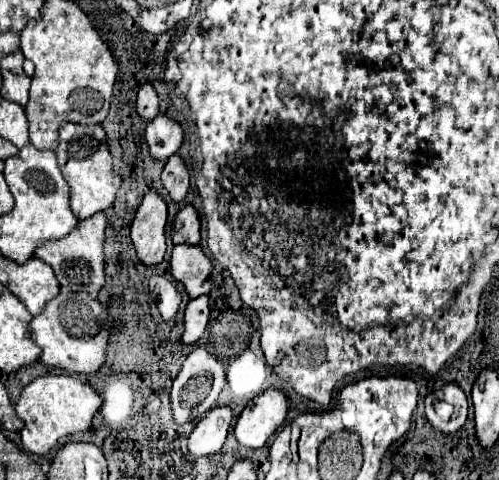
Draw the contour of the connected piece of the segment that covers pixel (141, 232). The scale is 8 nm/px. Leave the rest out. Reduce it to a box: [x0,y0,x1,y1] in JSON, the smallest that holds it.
[131,190,167,266]

